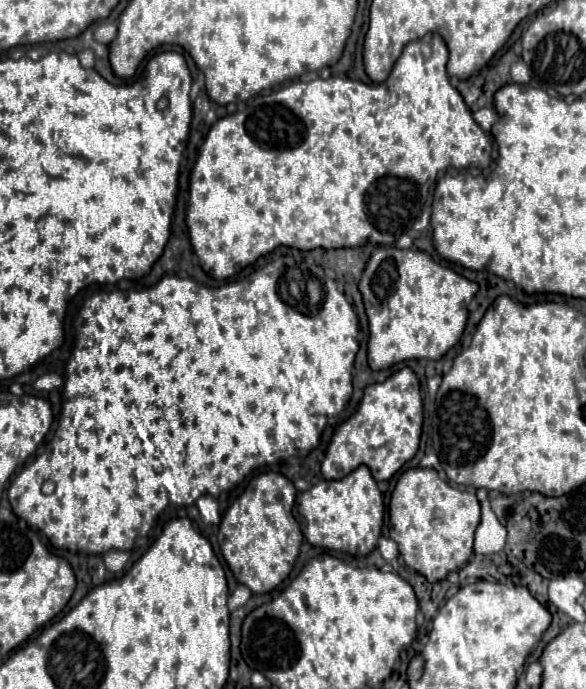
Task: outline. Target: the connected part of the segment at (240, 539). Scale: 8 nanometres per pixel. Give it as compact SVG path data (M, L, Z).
M263 473L249 481L245 491L222 515L221 553L233 571L235 579L247 585L253 593L267 593L275 589L291 571L303 533L291 509L295 503L295 487L281 473Z

